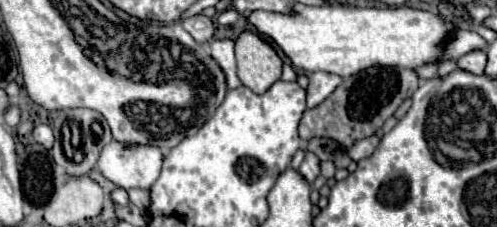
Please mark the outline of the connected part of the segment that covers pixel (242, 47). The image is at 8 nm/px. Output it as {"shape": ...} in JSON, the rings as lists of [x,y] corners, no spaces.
{"shape":[[[244,31],[236,41],[236,65],[238,79],[256,95],[266,93],[282,75],[282,61],[276,51],[250,31]]]}

